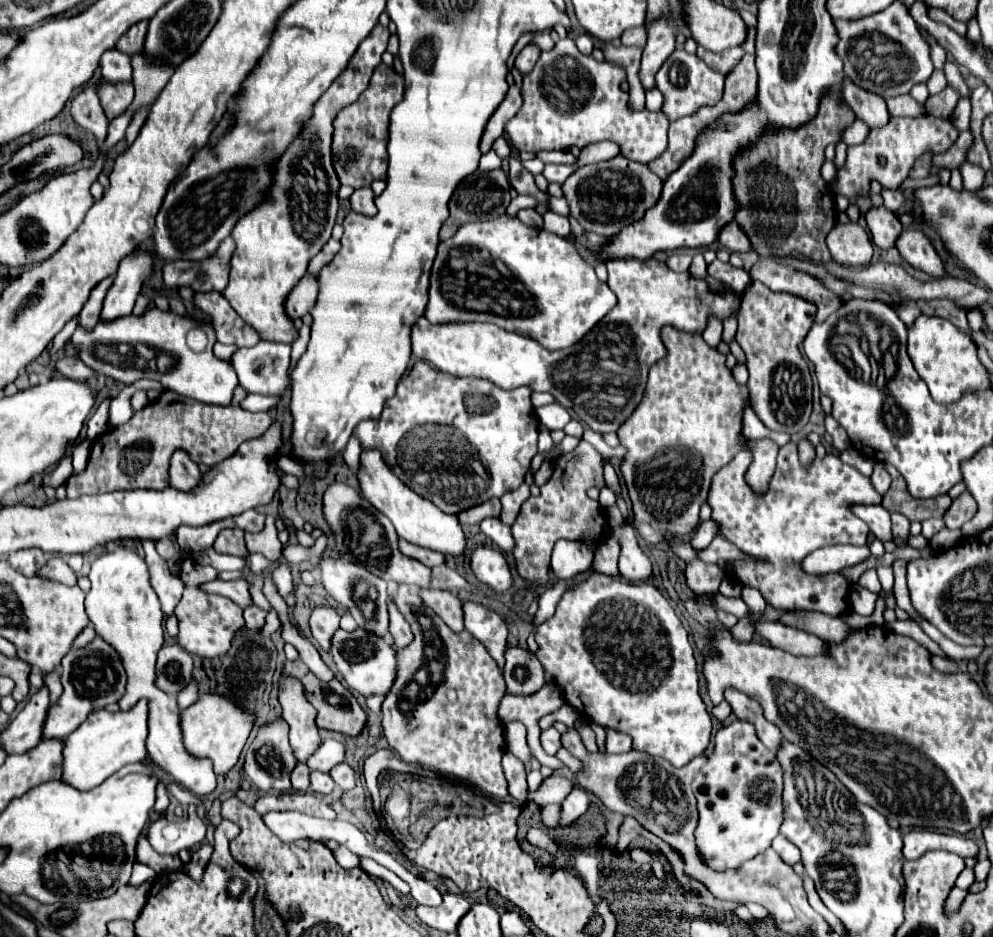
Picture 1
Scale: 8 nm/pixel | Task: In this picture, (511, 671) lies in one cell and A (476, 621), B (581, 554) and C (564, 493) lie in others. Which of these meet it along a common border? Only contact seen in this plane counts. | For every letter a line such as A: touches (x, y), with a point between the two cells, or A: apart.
A: touches (504, 658)
B: apart
C: apart

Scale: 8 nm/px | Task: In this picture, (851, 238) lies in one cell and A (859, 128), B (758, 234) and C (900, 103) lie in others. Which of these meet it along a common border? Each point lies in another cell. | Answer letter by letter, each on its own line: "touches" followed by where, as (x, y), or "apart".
A: apart
B: touches (826, 242)
C: apart

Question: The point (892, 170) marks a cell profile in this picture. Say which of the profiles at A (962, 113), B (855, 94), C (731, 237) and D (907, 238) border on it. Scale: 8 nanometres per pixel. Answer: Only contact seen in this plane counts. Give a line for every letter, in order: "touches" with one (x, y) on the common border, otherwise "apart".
A: touches (954, 124)
B: touches (881, 125)
C: apart
D: apart

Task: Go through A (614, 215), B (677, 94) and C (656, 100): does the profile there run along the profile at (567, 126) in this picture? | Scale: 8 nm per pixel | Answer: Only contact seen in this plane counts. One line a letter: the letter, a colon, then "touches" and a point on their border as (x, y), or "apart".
A: touches (633, 159)
B: touches (665, 114)
C: touches (653, 110)

